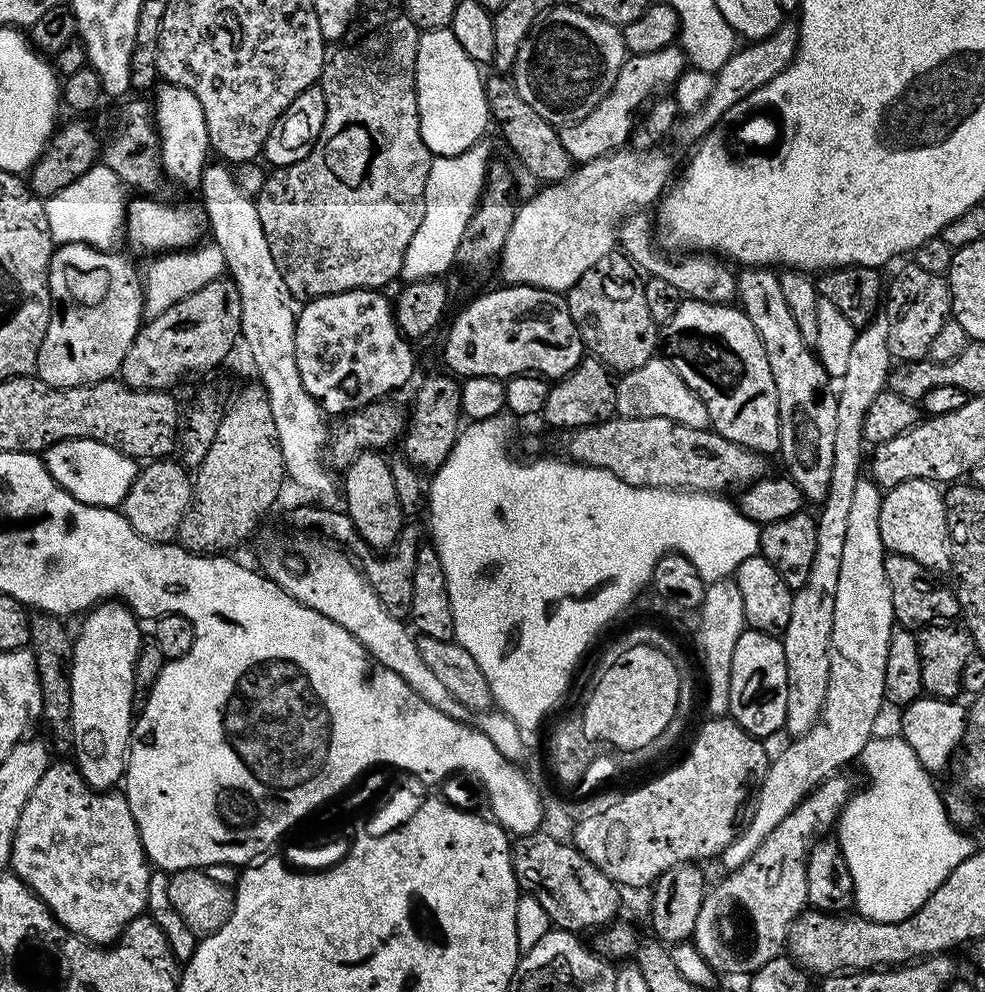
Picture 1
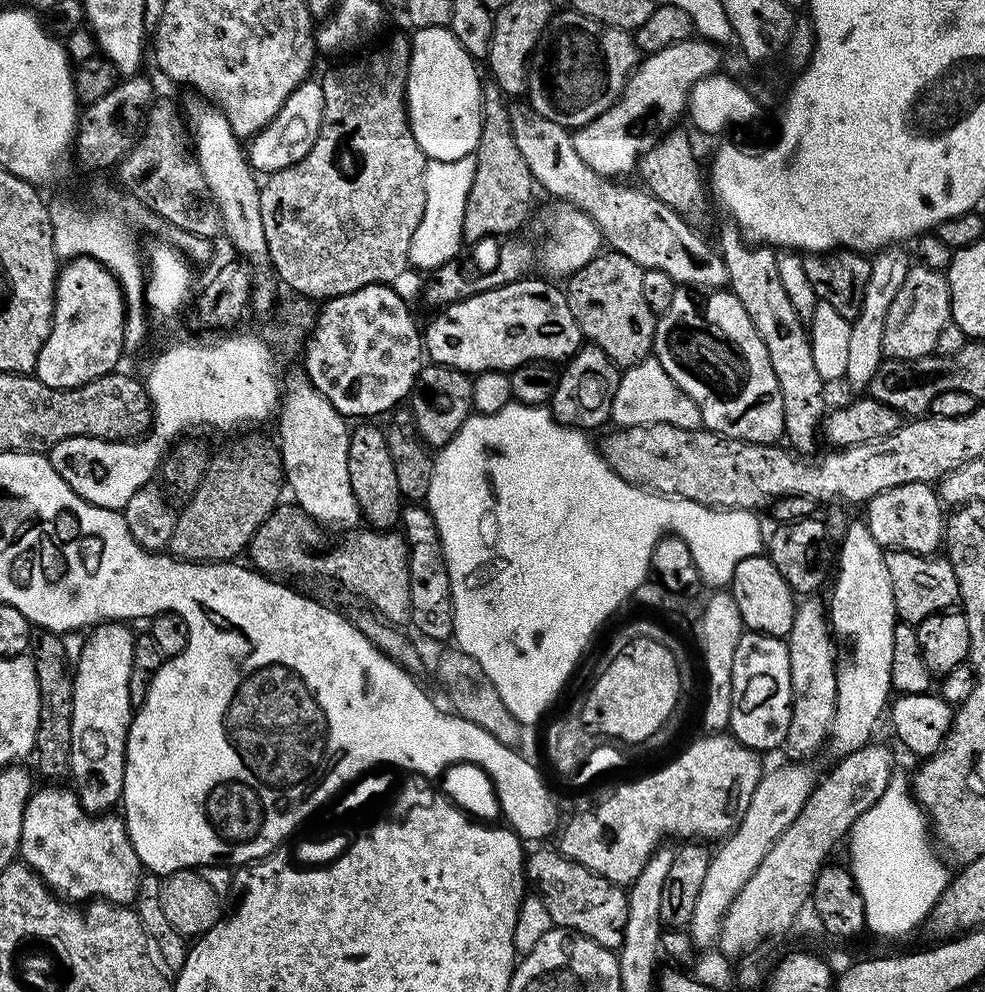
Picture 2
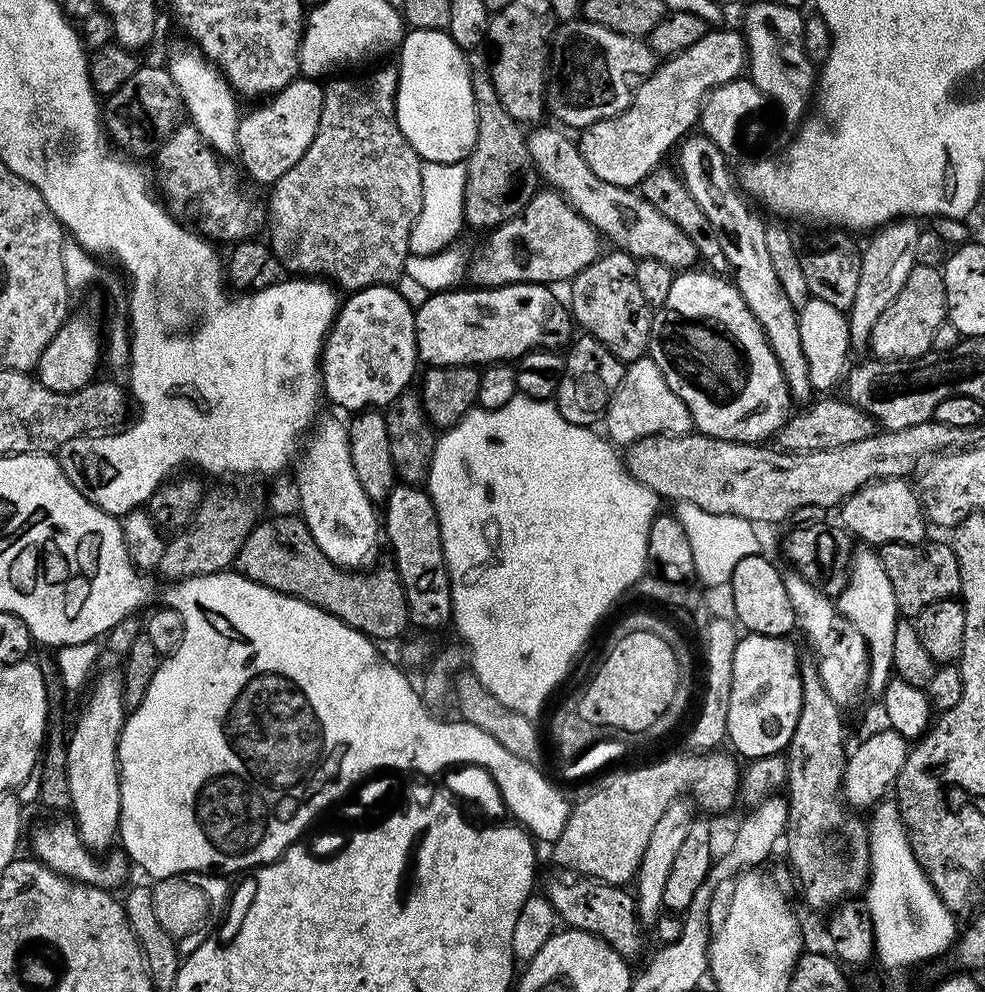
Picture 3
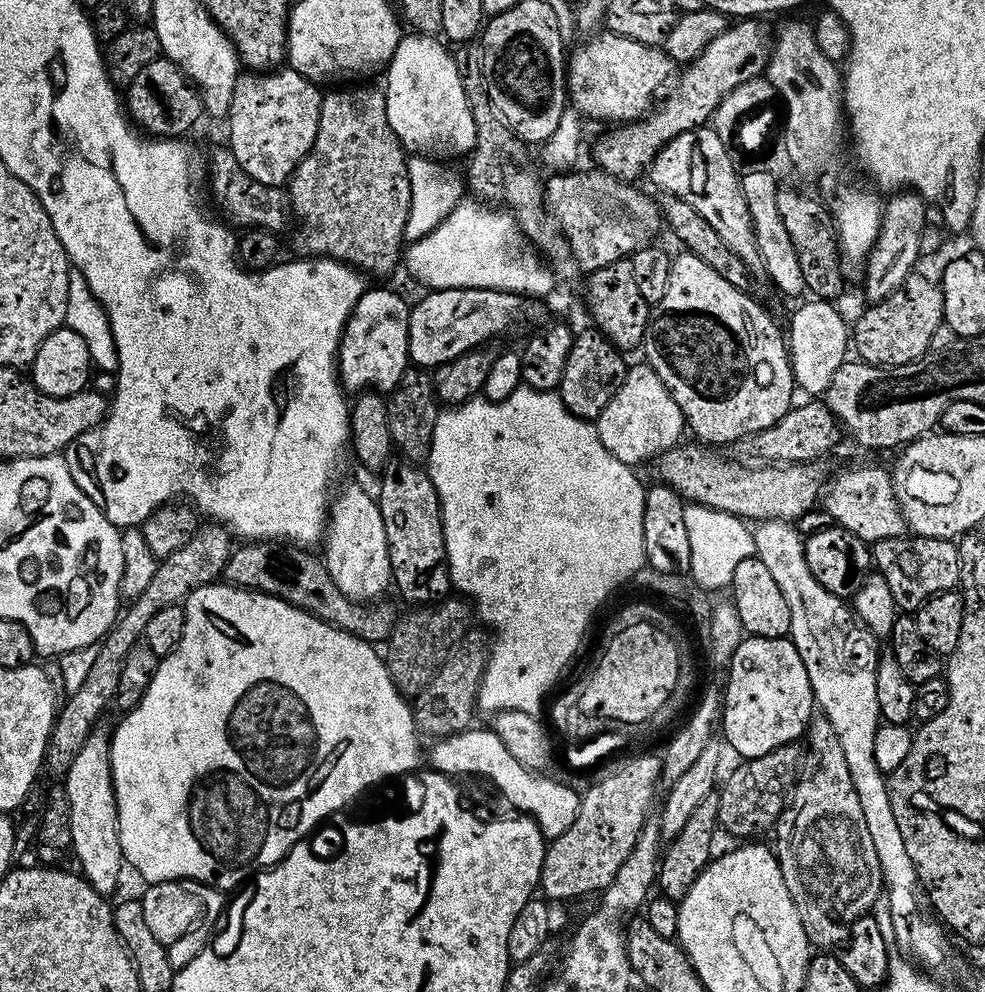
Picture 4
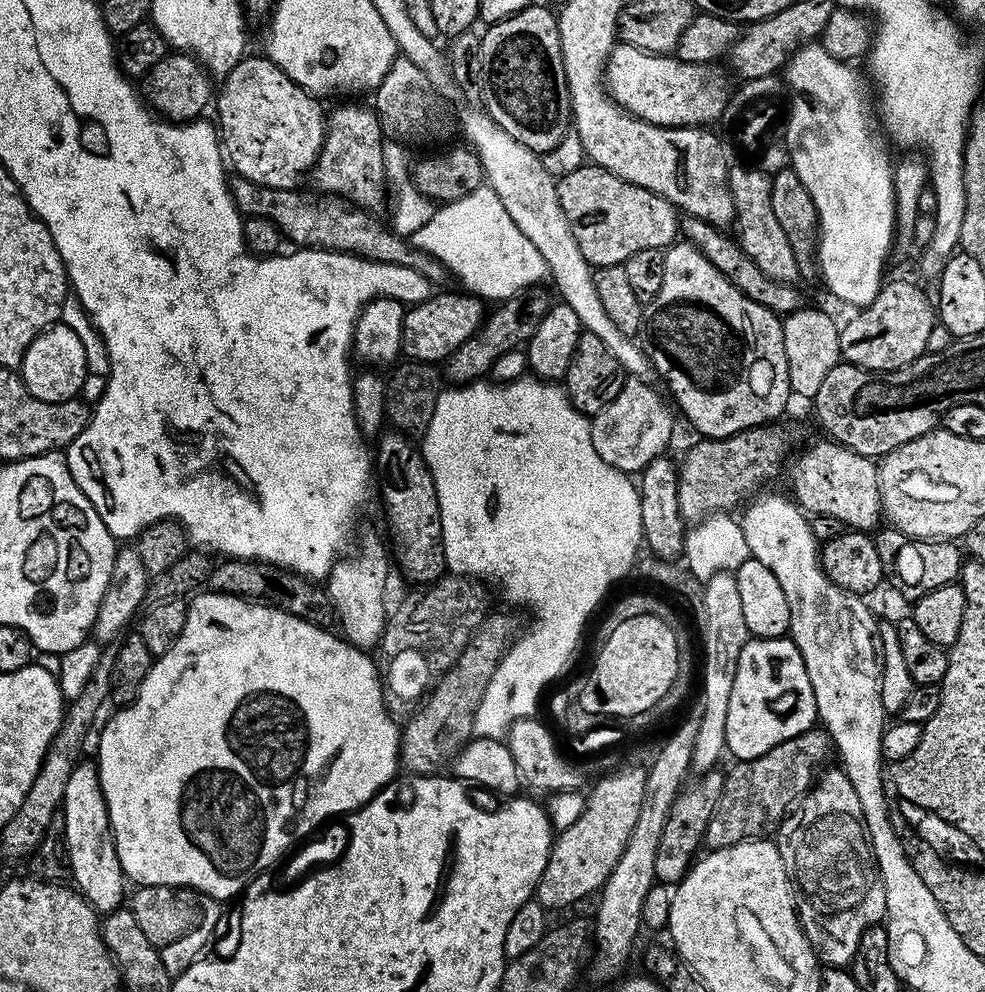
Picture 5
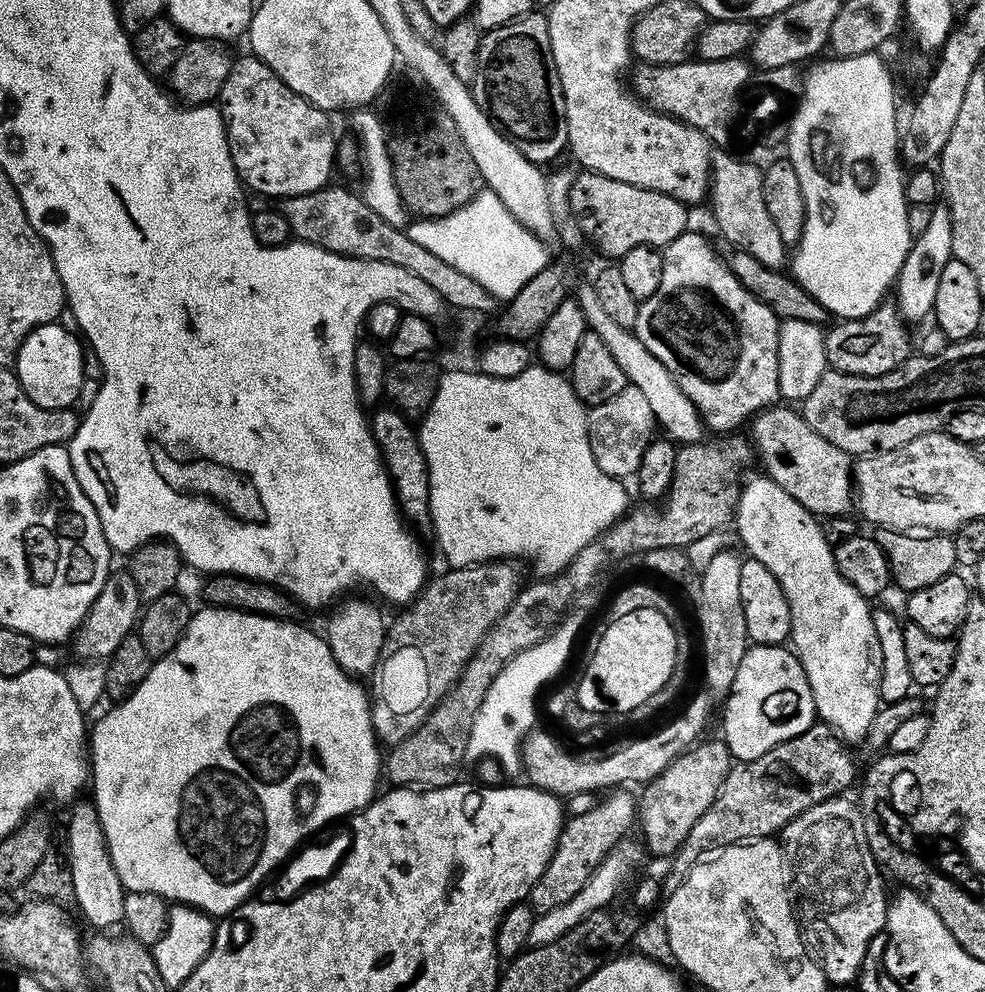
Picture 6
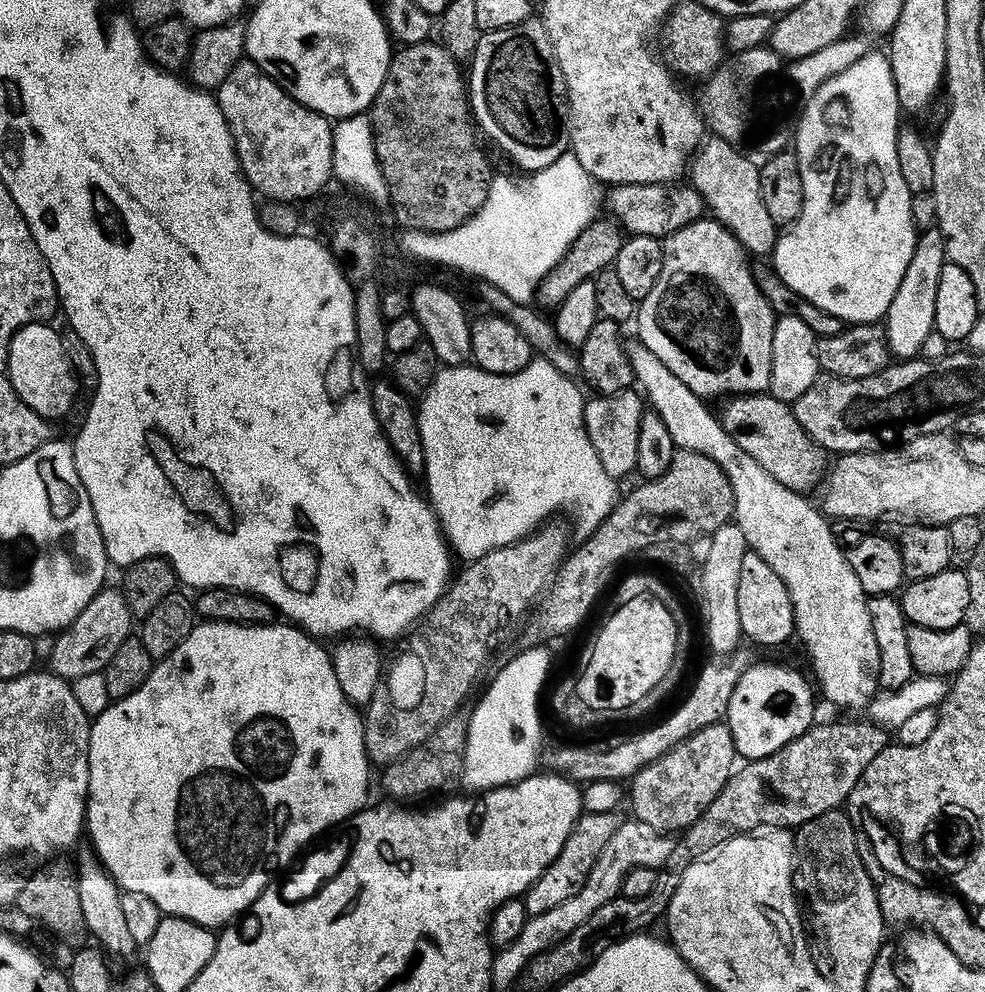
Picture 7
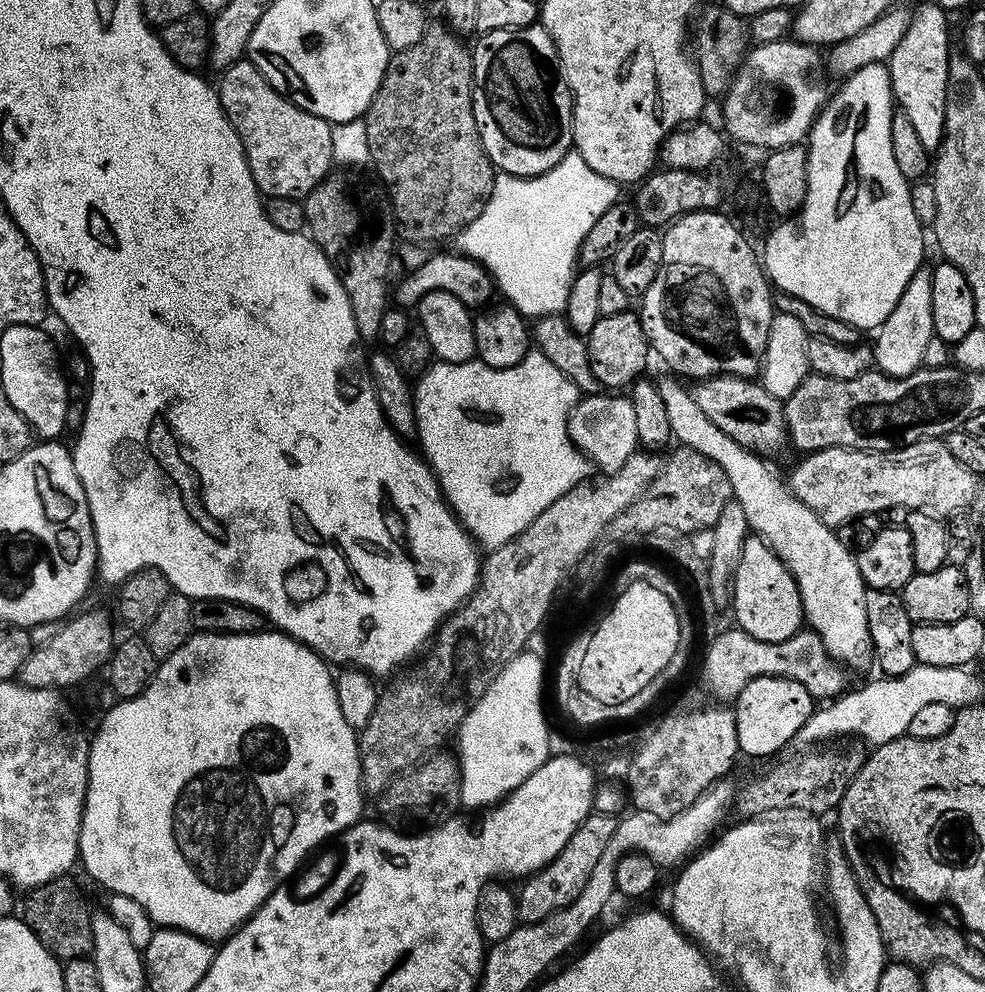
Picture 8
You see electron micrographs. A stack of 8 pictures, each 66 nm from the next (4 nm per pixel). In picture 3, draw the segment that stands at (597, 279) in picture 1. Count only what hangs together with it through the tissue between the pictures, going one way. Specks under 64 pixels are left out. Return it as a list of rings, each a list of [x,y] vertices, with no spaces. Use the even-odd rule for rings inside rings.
[[[623,250],[611,251],[605,251],[594,262],[590,262],[590,266],[572,277],[570,315],[579,327],[580,324],[584,327],[581,329],[587,335],[598,338],[598,342],[602,342],[602,346],[606,346],[610,354],[631,362],[647,353],[654,310],[648,305],[646,298],[642,298],[642,289],[634,279],[636,257]]]

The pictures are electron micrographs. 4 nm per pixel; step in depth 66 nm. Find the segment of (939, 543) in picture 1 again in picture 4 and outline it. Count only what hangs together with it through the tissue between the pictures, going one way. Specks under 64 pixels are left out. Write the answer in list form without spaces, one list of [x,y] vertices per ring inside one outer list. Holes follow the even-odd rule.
[[[887,467],[848,468],[831,484],[832,481],[823,493],[822,508],[839,527],[850,530],[850,534],[875,542],[882,538],[903,536],[909,531],[892,485],[892,473]]]

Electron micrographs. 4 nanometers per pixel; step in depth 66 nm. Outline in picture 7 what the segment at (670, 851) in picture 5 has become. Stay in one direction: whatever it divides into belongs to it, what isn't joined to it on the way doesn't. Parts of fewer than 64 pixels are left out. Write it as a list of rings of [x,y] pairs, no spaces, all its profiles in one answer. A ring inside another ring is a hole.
[[[727,723],[711,724],[690,734],[632,776],[630,804],[632,800],[635,819],[661,834],[682,833],[718,798],[737,764],[738,753]]]

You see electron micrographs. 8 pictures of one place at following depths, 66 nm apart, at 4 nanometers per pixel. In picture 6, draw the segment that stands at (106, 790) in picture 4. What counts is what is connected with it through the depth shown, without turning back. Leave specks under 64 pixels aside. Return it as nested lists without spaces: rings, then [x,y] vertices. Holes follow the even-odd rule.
[[[76,802],[71,805],[72,813],[68,816],[68,838],[66,837],[66,847],[70,862],[70,871],[73,875],[74,882],[74,904],[80,907],[80,912],[93,924],[96,930],[112,930],[117,923],[118,925],[124,918],[124,898],[126,889],[124,883],[118,878],[118,870],[114,870],[114,862],[108,853],[106,838],[102,830],[102,822],[96,813],[96,805],[92,802],[80,804]]]

